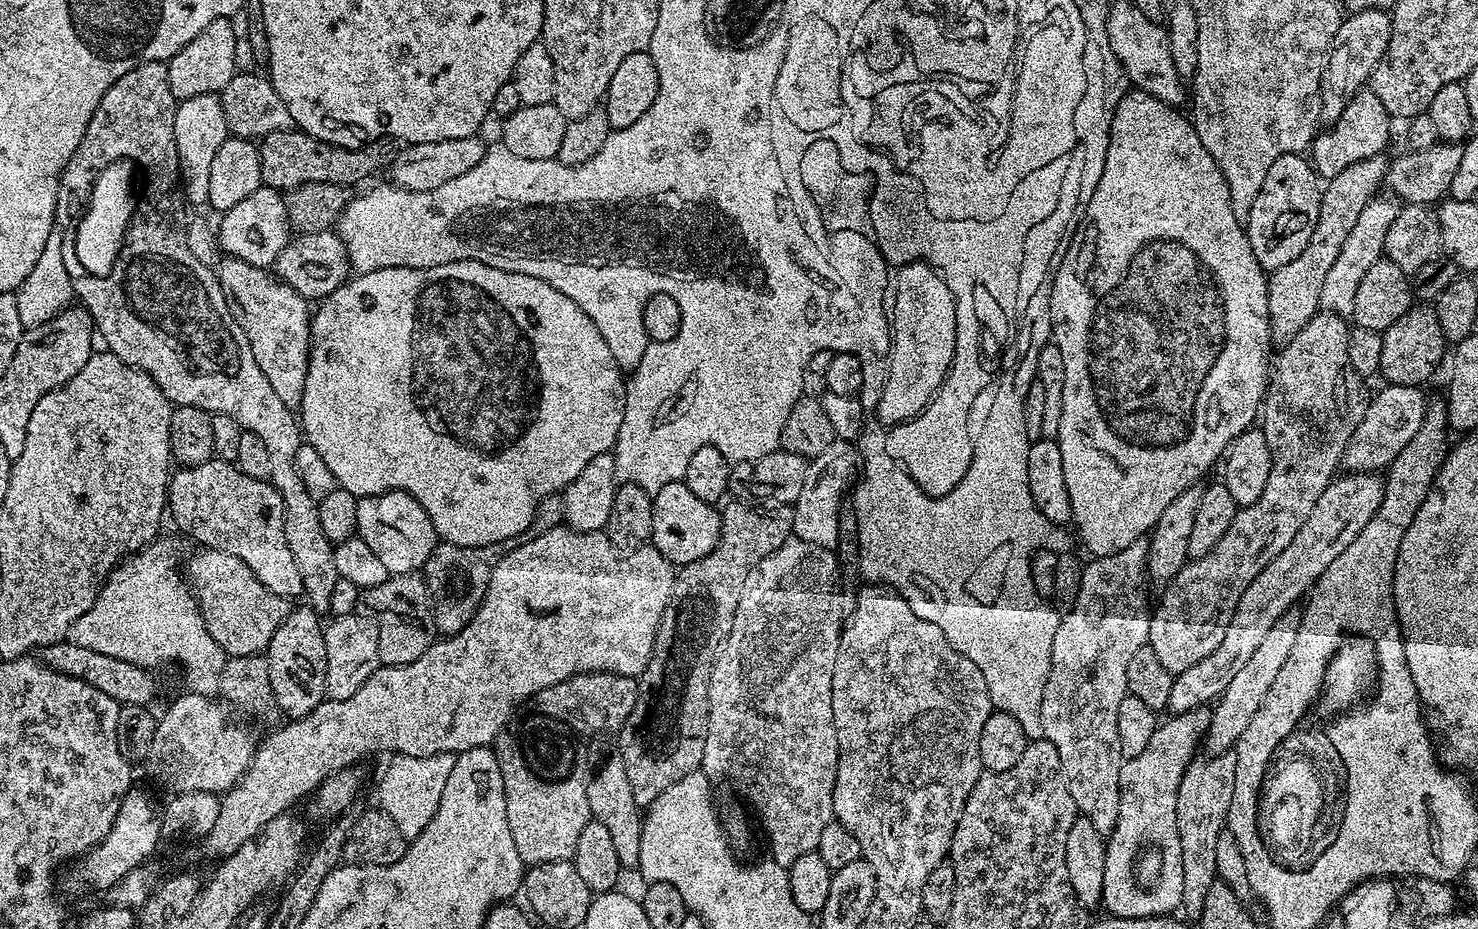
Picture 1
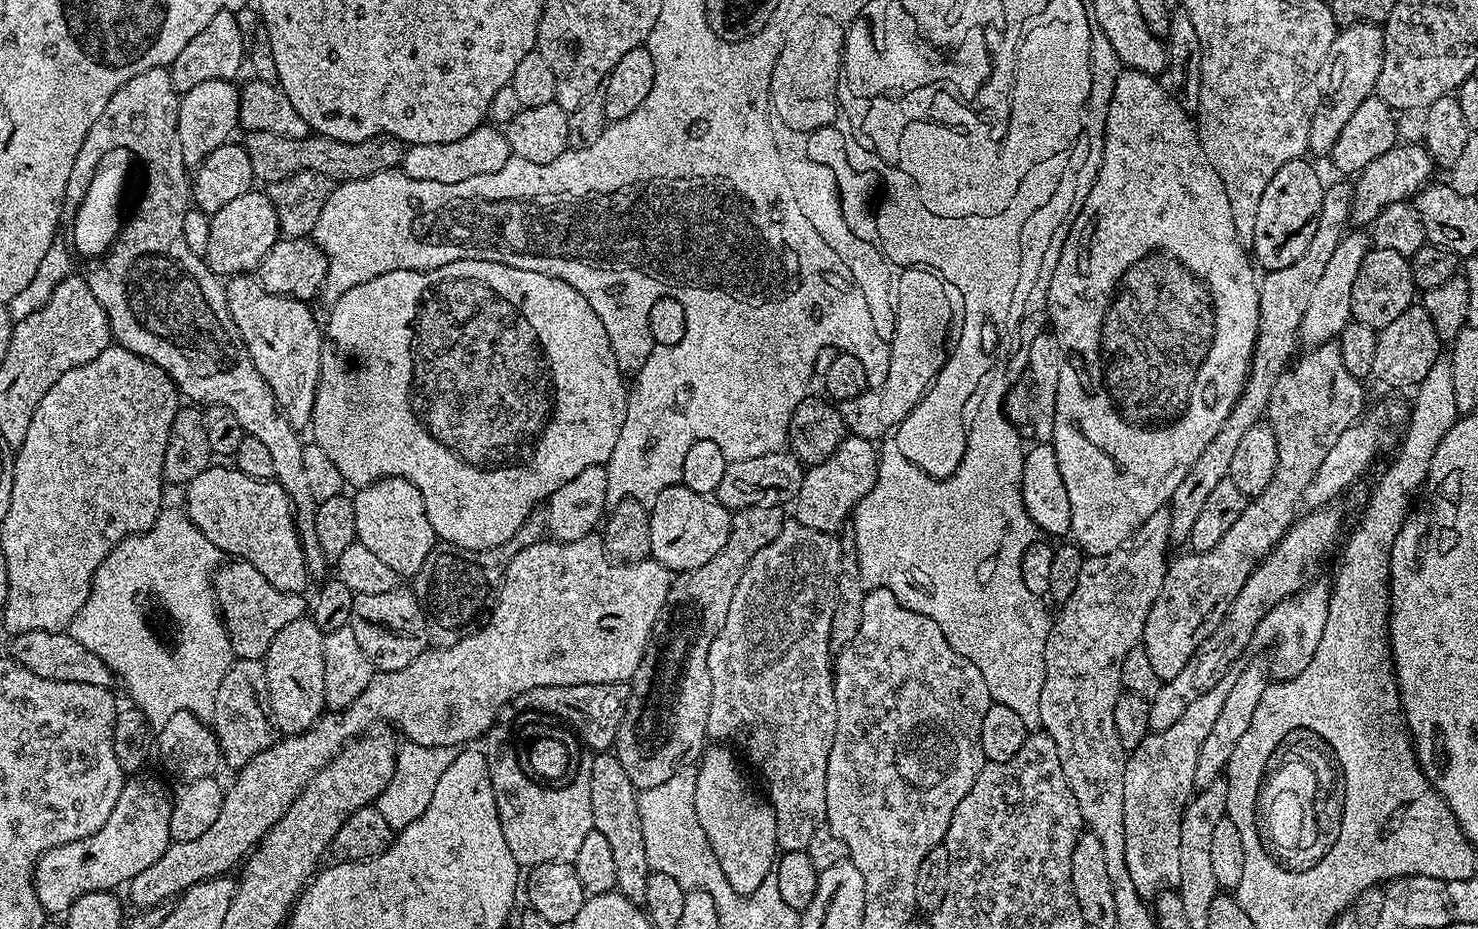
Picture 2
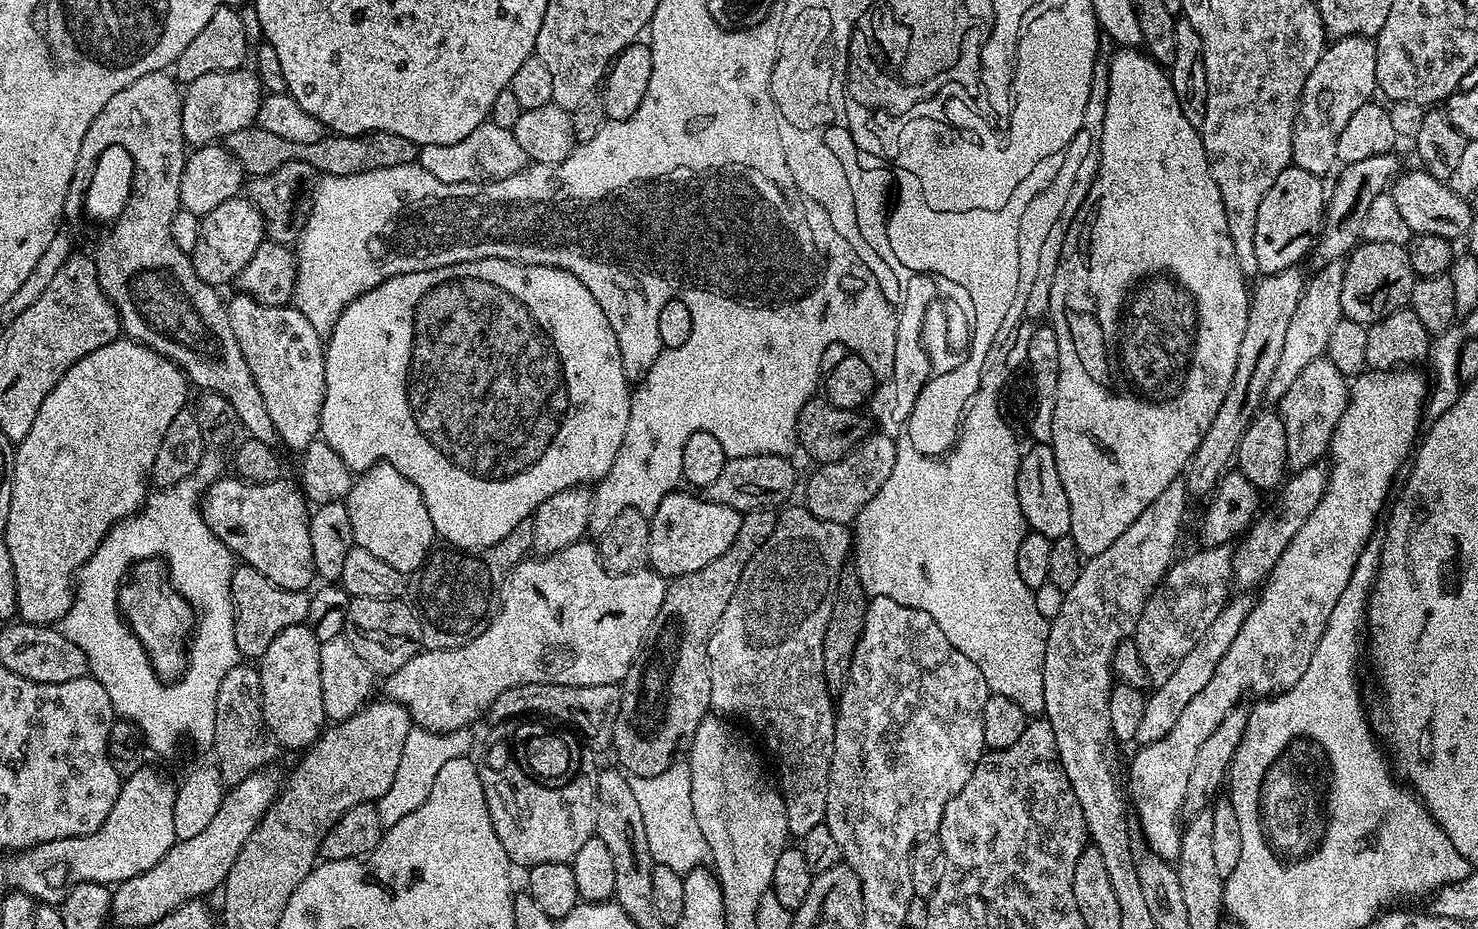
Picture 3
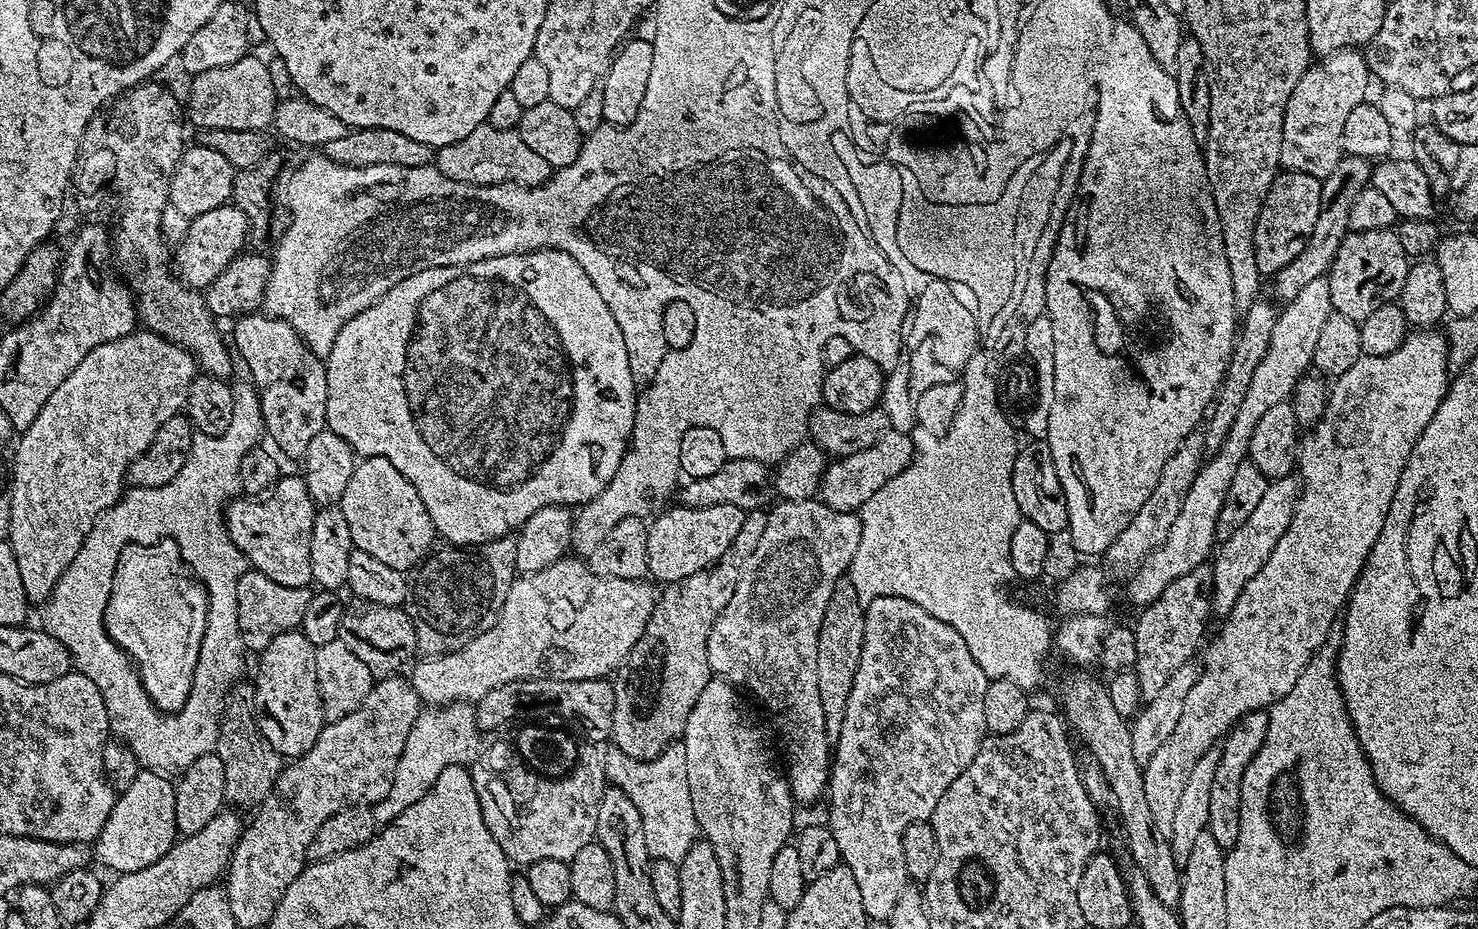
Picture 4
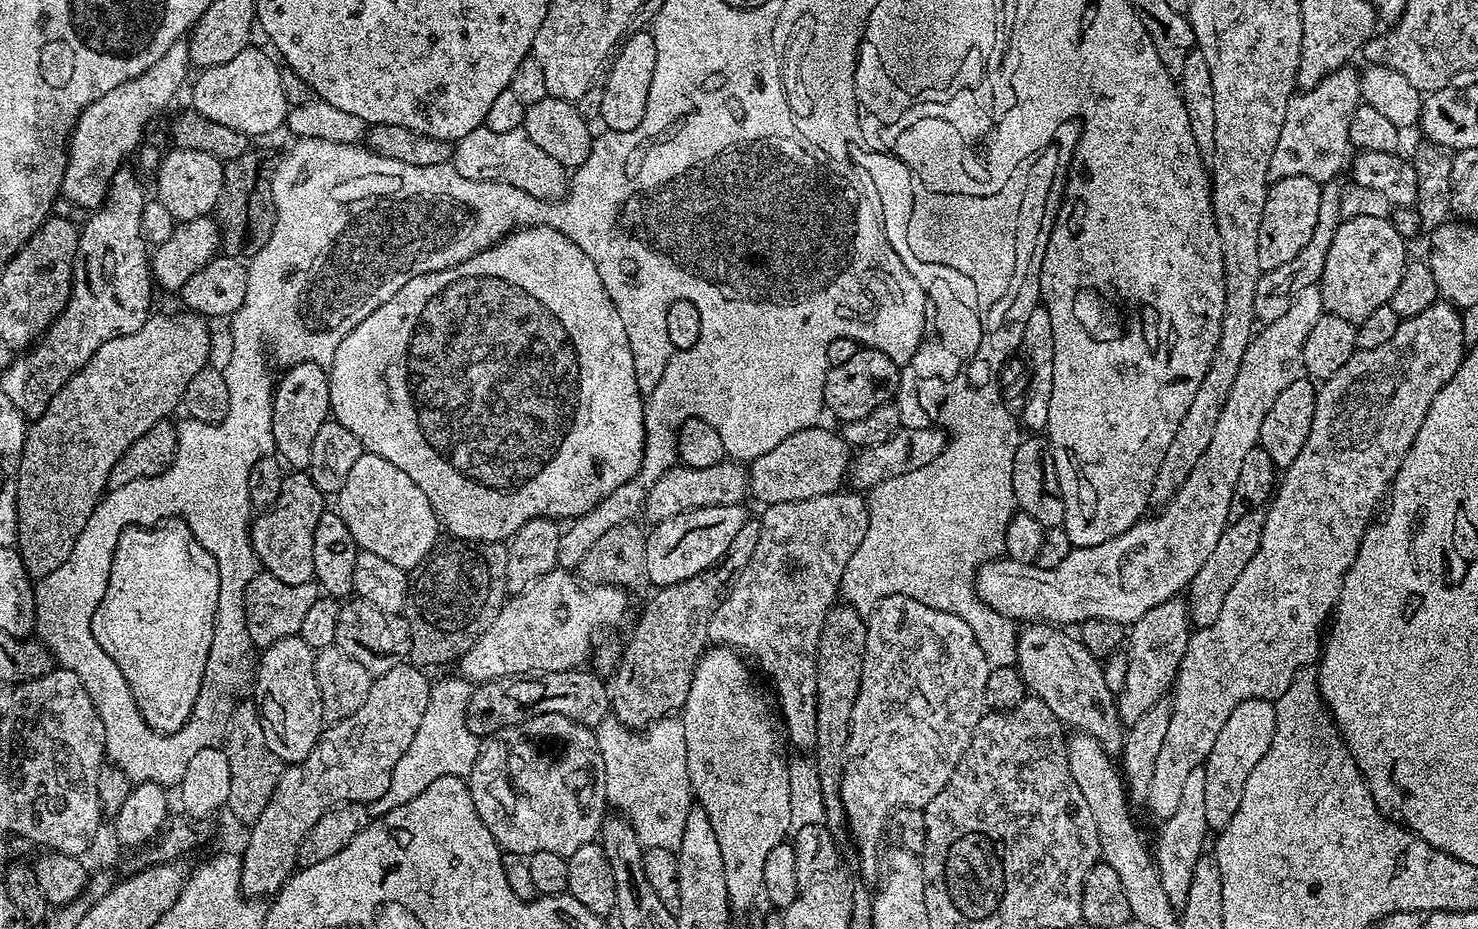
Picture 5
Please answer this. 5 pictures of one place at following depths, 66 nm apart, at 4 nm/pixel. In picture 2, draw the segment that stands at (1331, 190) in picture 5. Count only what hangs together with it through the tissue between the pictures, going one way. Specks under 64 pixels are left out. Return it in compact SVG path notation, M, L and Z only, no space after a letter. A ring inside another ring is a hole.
M1397 142L1393 148L1386 150L1386 154L1382 154L1382 158L1374 158L1374 162L1370 162L1370 166L1366 166L1355 177L1349 221L1356 226L1371 225L1372 219L1386 206L1394 202L1411 201L1433 179L1432 172L1434 173L1432 155L1423 143Z

